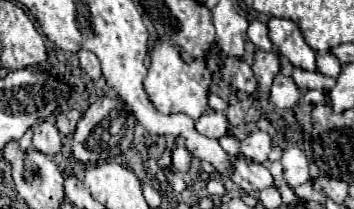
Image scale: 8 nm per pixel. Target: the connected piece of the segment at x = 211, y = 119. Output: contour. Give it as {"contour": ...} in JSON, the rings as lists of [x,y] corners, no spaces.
{"contour":[[[214,111],[214,113],[208,113],[208,115],[200,117],[198,123],[196,123],[196,129],[198,129],[202,135],[206,135],[206,137],[220,139],[224,133],[228,133],[228,131],[234,129],[234,127],[230,125],[230,121],[226,119],[224,113]]]}

